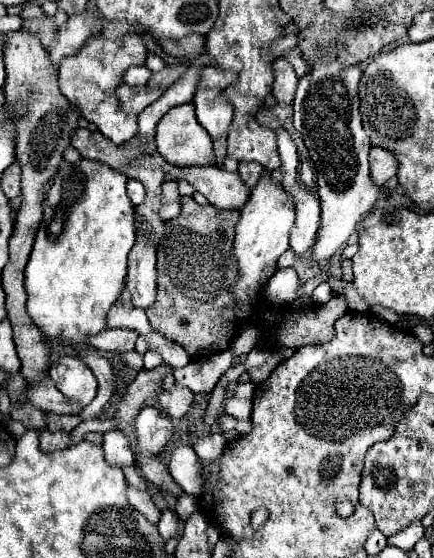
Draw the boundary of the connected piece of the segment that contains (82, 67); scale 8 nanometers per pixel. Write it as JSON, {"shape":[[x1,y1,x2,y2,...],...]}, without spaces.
{"shape":[[125,35,123,39,89,39,89,43,81,49,81,53,73,57,65,57,59,69,59,89,69,99,73,107,81,111,81,115,95,123,97,129,109,137,113,143,121,145,131,141,137,135,137,115,127,115,119,109,115,99,115,89,123,83,123,73,129,67,141,67,147,57,147,47,139,35]]}

